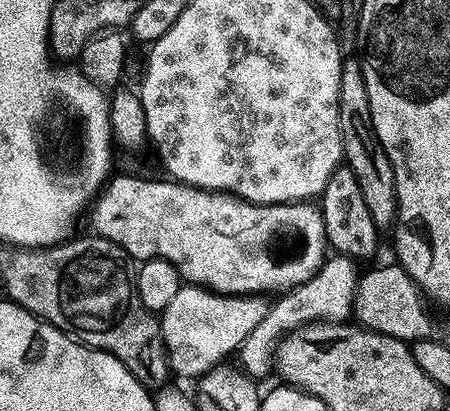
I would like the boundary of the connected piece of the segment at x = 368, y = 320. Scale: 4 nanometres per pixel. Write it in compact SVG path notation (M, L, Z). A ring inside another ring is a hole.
M390 262L382 268L360 273L353 295L352 319L362 328L370 328L373 332L387 334L396 340L416 342L428 340L434 335L433 316L428 307L430 308L430 305L425 293L411 278L411 274L407 274L407 270L400 264Z

